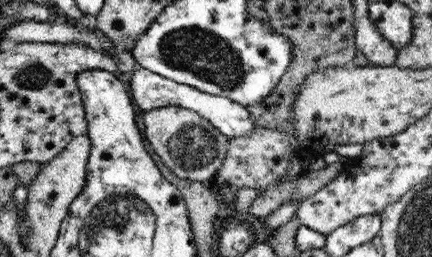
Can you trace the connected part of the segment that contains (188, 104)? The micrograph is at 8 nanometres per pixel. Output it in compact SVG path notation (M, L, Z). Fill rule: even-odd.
M137 65L136 69L132 71L130 86L132 91L130 98L139 114L160 107L183 106L208 119L215 128L223 132L223 135L228 138L249 135L249 133L255 131L255 127L259 126L255 122L253 114L240 103L221 95L211 95L210 93L199 91L196 87L174 82L143 68L143 66Z

